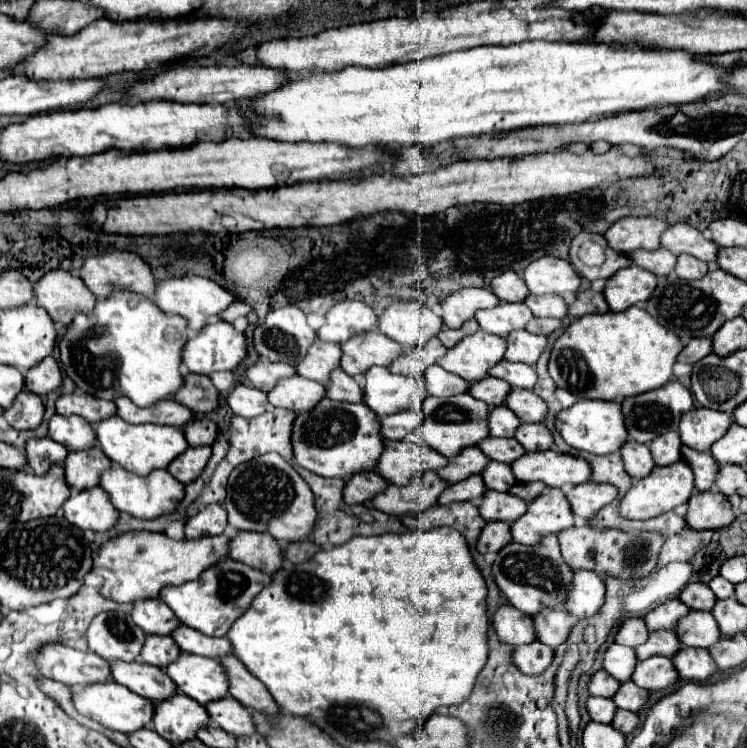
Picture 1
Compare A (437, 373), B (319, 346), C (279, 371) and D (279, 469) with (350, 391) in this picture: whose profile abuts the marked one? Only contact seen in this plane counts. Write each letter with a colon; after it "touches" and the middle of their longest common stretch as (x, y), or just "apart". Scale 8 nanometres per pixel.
A: apart
B: touches (329, 373)
C: apart
D: apart

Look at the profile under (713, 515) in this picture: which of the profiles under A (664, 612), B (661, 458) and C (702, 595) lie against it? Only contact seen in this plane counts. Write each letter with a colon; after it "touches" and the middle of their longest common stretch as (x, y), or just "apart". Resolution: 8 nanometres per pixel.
A: apart
B: apart
C: apart

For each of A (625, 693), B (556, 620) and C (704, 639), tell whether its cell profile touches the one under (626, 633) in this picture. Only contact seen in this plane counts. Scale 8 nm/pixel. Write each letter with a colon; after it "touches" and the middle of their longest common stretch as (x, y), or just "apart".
A: apart
B: apart
C: apart

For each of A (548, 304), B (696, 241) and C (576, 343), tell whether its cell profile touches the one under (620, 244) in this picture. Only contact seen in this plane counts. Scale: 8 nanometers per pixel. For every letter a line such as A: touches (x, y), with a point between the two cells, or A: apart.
A: apart
B: touches (660, 235)
C: apart

